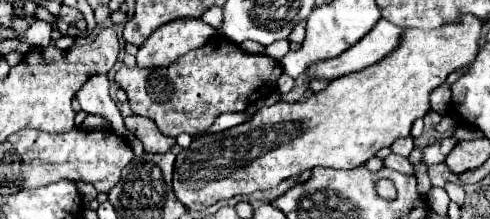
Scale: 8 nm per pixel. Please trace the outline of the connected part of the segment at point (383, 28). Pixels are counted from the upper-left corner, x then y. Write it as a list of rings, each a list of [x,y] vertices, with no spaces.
[[[380,18],[376,26],[364,36],[364,42],[358,42],[356,46],[348,48],[340,58],[332,58],[328,62],[320,62],[318,66],[310,66],[308,76],[334,80],[334,78],[364,70],[374,62],[380,62],[382,58],[386,58],[390,52],[394,52],[394,48],[402,40],[400,34],[404,34],[404,28]]]

